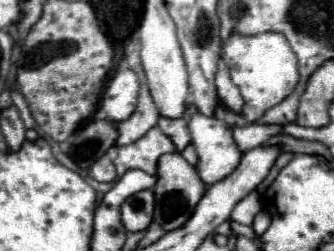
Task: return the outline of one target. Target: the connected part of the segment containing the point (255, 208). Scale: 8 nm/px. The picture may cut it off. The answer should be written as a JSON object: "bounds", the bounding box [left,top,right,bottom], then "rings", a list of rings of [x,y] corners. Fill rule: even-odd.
{"bounds":[233,191,261,225],"rings":[[[251,191],[243,201],[239,201],[233,209],[233,221],[239,221],[243,225],[251,225],[253,217],[261,211],[261,201],[259,201],[259,193]]]}

